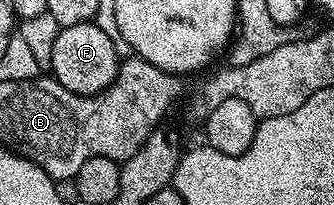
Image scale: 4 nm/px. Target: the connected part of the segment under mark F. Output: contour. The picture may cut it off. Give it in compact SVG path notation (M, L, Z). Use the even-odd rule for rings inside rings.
M91 21L63 27L59 30L58 36L52 44L49 68L52 72L52 78L60 85L64 85L64 89L77 95L99 95L105 87L112 85L118 72L119 44L113 34L110 36L104 28L97 27L96 24L97 22Z

